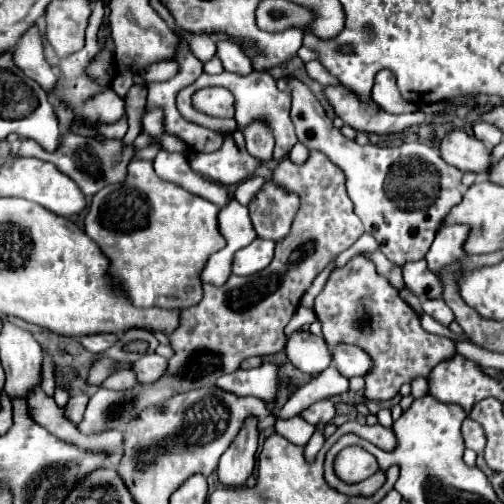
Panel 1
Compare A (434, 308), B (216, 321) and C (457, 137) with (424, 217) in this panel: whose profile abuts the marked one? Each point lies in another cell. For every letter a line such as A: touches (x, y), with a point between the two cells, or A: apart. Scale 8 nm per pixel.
A: apart
B: touches (345, 185)
C: touches (448, 162)

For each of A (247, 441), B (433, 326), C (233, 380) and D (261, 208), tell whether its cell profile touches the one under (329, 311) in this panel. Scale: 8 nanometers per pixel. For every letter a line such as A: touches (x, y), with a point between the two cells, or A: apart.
A: apart
B: touches (433, 333)
C: apart
D: apart

